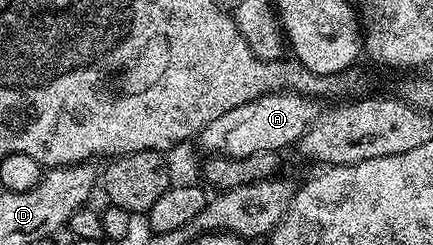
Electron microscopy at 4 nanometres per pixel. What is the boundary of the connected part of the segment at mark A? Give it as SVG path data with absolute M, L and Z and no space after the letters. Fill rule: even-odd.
M277 92L263 94L260 98L250 100L238 108L230 108L223 116L218 116L206 128L202 128L198 135L200 146L212 156L226 158L245 158L254 156L254 152L284 152L287 146L295 147L301 136L310 128L322 111L322 106L317 99L308 97L307 94L293 94L291 92Z

